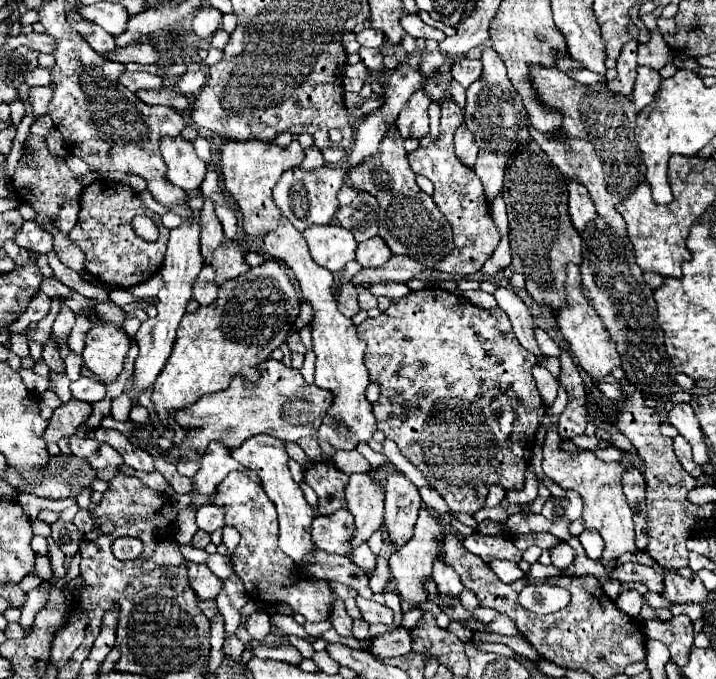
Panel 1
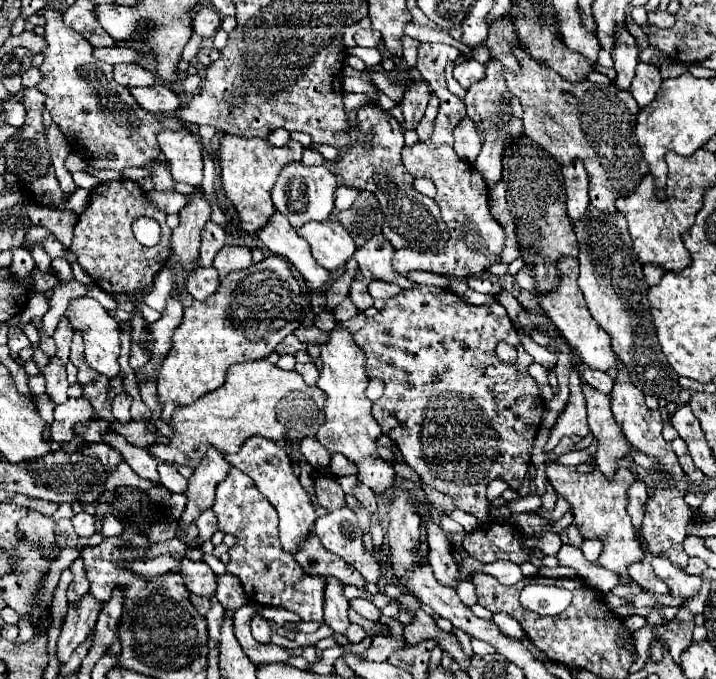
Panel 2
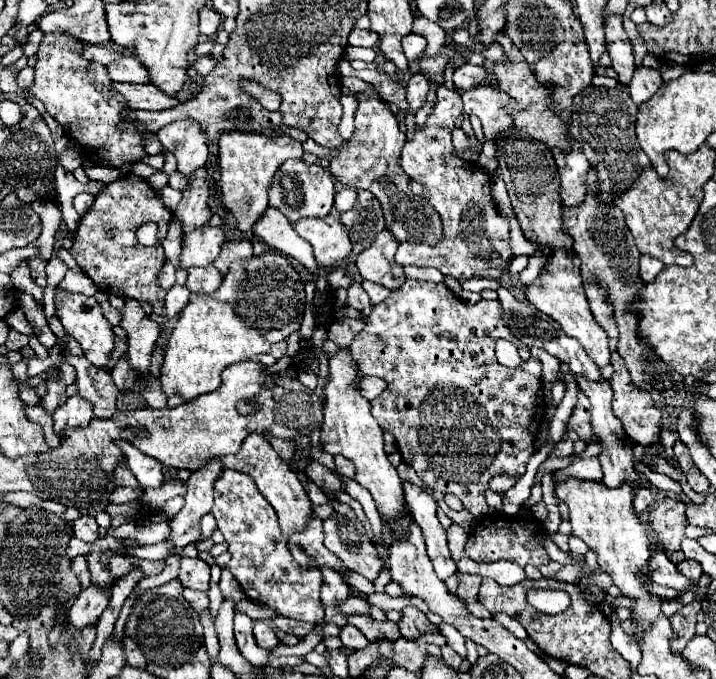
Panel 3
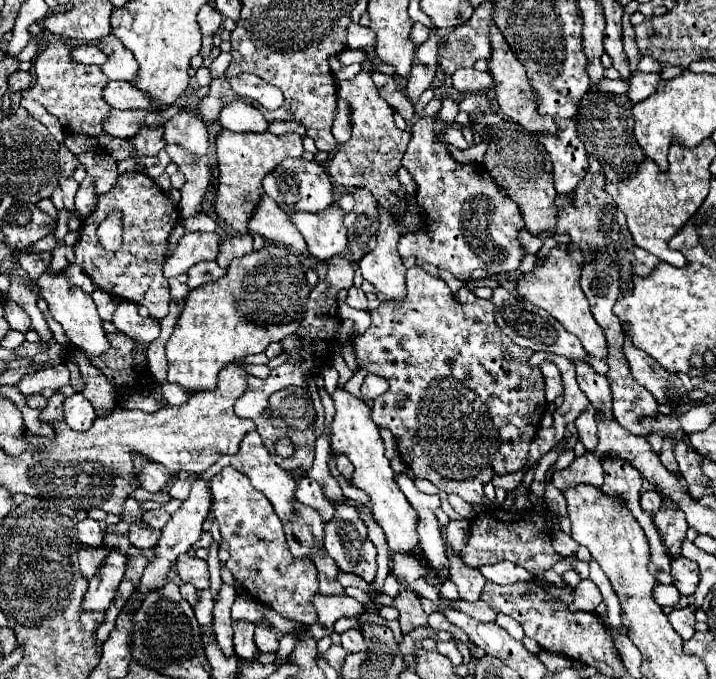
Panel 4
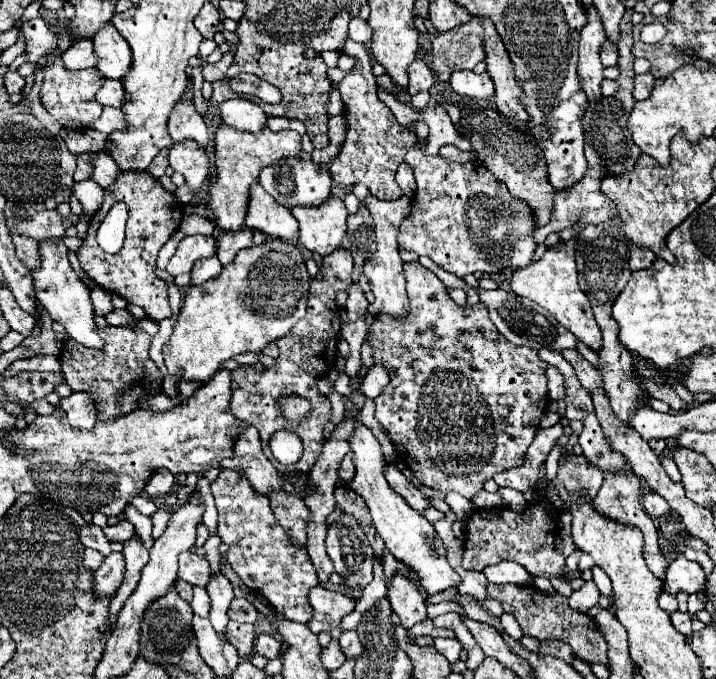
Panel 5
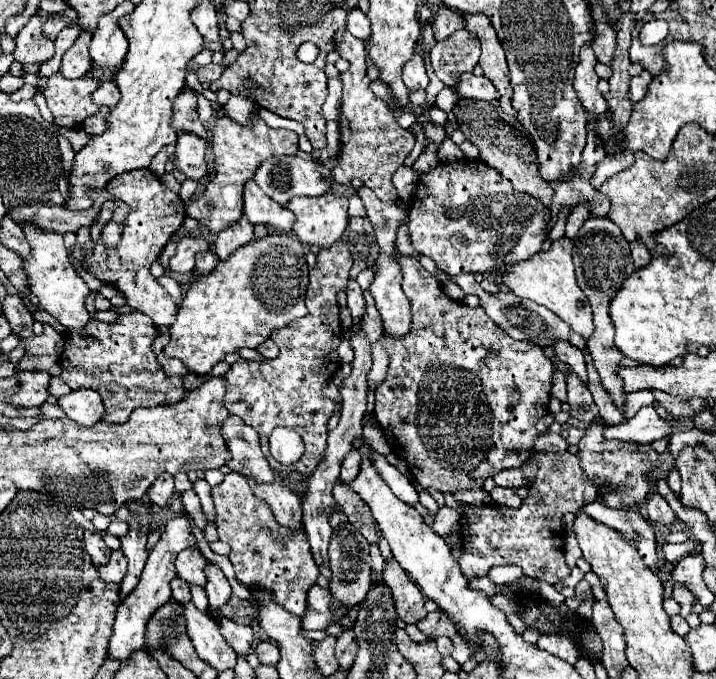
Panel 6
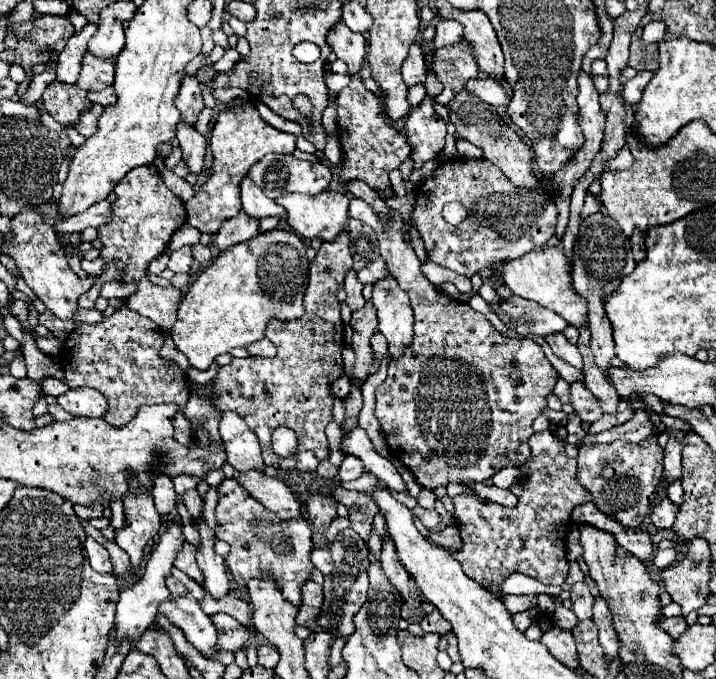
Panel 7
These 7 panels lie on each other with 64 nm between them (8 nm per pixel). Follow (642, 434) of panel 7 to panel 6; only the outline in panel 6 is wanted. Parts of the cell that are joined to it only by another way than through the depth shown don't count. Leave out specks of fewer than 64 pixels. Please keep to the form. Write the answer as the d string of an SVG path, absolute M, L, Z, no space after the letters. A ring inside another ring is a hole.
M640 408L634 418L624 420L618 426L604 428L604 438L646 444L646 442L654 442L672 434L680 426L682 426L680 420L670 420L670 422L662 420L654 408Z

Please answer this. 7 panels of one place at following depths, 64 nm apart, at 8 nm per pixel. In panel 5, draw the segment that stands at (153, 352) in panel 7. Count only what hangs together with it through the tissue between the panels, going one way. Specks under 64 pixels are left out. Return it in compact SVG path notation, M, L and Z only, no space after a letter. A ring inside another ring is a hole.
M134 322L128 326L106 326L98 328L100 338L104 340L102 350L84 348L82 344L76 344L72 338L64 342L60 364L62 364L62 376L66 384L76 390L90 390L90 394L98 402L98 420L112 420L116 416L128 414L136 408L140 408L142 400L148 400L150 396L162 392L162 374L156 368L156 364L150 360L150 342L152 336L140 330Z

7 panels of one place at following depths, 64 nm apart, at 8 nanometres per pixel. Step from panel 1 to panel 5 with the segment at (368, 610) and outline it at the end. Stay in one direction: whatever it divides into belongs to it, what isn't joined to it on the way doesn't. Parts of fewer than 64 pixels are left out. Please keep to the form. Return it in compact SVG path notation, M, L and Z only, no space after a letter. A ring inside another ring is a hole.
M322 586L312 588L310 596L310 606L314 610L312 620L308 622L308 628L312 628L312 632L330 632L332 628L336 628L340 624L340 620L350 614L354 610L354 600L340 594L340 592L332 592L326 590Z

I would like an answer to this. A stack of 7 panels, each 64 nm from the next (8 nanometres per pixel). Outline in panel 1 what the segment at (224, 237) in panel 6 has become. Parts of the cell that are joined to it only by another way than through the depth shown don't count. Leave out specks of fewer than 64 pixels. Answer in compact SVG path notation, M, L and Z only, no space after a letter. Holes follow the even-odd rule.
M222 244L220 248L216 248L214 252L214 260L212 260L212 268L216 270L216 284L220 286L224 280L228 278L236 278L244 272L250 270L250 266L246 264L246 252L240 250L236 244Z

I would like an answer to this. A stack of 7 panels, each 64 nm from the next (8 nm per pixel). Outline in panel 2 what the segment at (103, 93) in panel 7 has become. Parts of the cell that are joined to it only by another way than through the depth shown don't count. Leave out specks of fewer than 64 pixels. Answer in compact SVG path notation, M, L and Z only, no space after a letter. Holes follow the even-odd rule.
M152 84L148 88L128 88L140 108L148 112L172 112L182 106L180 98L162 84Z

